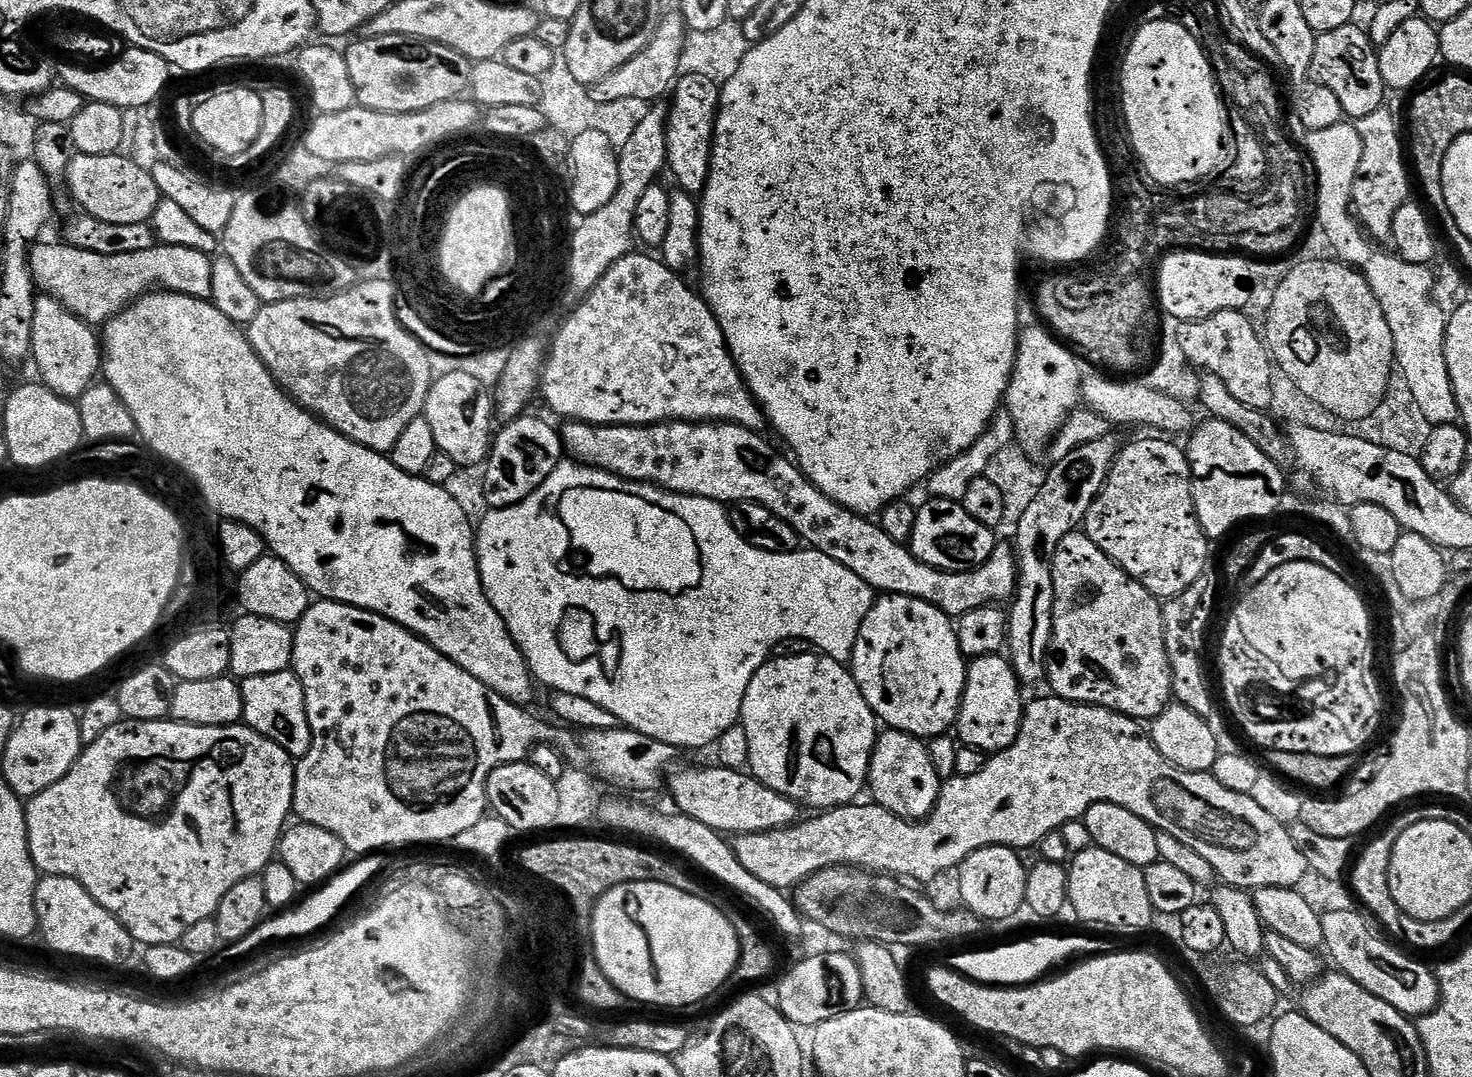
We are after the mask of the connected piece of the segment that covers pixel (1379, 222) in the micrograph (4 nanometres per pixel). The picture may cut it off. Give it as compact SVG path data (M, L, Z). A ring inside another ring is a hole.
M1385 106L1374 110L1374 114L1366 114L1366 118L1355 121L1355 127L1362 138L1362 160L1358 165L1356 177L1354 178L1352 192L1352 208L1354 215L1361 228L1373 241L1388 242L1392 238L1392 227L1394 226L1394 214L1402 210L1402 206L1409 203L1408 176L1410 180L1410 168L1404 165L1406 160L1406 144L1400 141L1400 128L1392 117L1391 107Z

